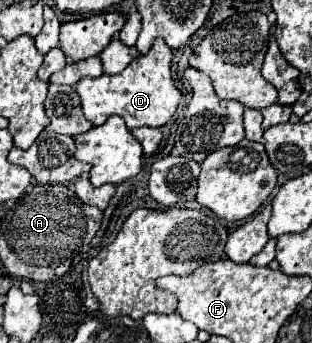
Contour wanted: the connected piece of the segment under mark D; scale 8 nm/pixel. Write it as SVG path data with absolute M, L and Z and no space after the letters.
M159 37L155 39L153 47L149 49L147 55L139 55L133 59L127 69L119 75L101 75L101 77L83 77L77 85L75 91L81 97L81 107L85 117L93 125L101 125L107 121L111 115L121 115L127 123L129 129L135 127L161 127L165 125L181 99L181 91L175 87L175 81L171 77L171 49L167 43Z

